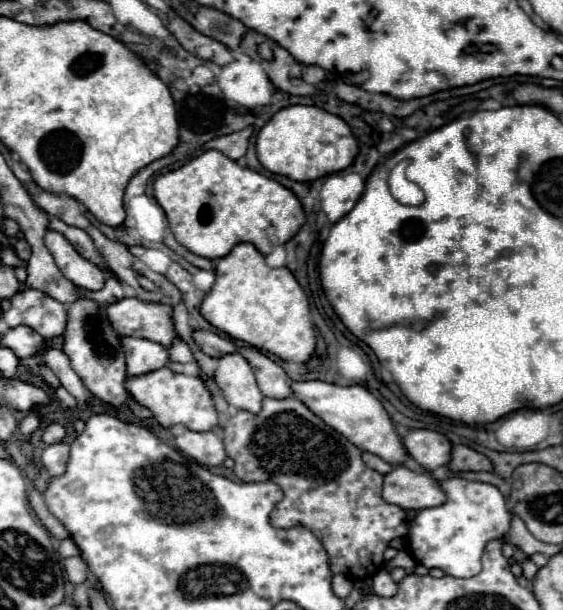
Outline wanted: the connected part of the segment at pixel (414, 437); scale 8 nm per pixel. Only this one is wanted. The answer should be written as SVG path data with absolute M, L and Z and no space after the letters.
M412 429L402 437L406 453L426 471L434 471L450 461L452 443L438 431Z

